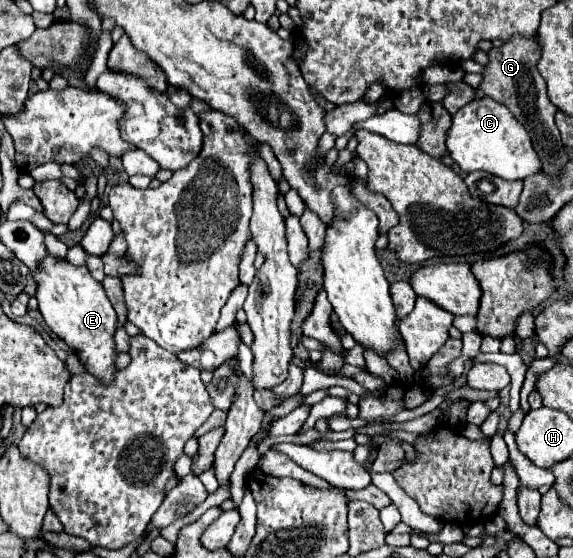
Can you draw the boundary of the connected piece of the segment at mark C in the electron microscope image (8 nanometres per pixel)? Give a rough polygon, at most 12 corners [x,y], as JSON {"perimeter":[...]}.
{"perimeter":[[488,96],[446,136],[464,172],[524,180],[542,168],[526,128]]}

